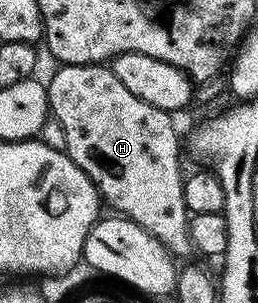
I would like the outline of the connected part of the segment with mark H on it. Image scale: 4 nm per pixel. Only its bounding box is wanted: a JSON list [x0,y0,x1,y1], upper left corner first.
[47,64,194,258]

